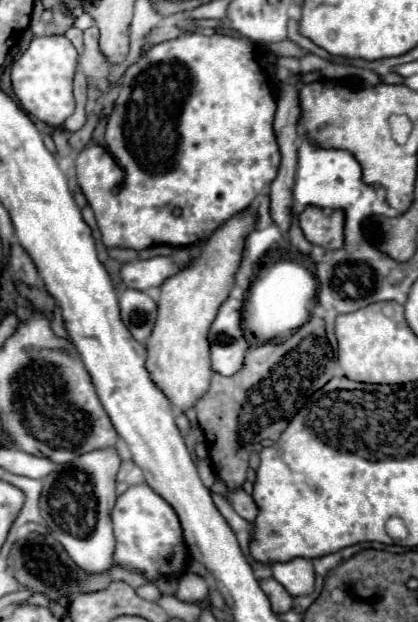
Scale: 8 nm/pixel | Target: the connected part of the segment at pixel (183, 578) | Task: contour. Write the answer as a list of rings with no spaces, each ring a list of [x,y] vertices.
[[[186,571],[186,573],[180,575],[180,579],[178,579],[178,589],[176,589],[174,597],[180,599],[180,601],[186,601],[186,603],[196,603],[196,601],[206,599],[208,589],[210,589],[210,587],[208,587],[208,583],[206,583],[204,577]]]

